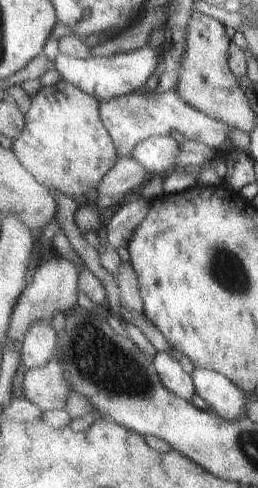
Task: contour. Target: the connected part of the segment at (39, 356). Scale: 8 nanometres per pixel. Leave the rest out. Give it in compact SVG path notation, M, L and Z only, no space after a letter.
M37 322L26 334L22 359L24 369L36 369L50 363L58 350L59 339L49 323Z

